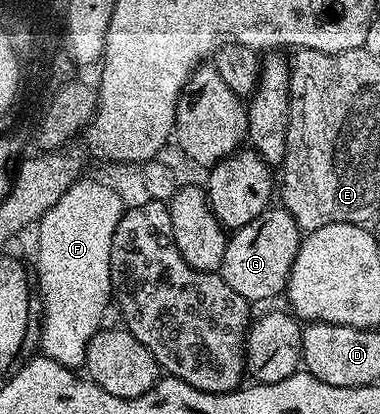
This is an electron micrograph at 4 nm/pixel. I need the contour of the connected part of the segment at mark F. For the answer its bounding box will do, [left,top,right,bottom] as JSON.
[40,186,125,370]

